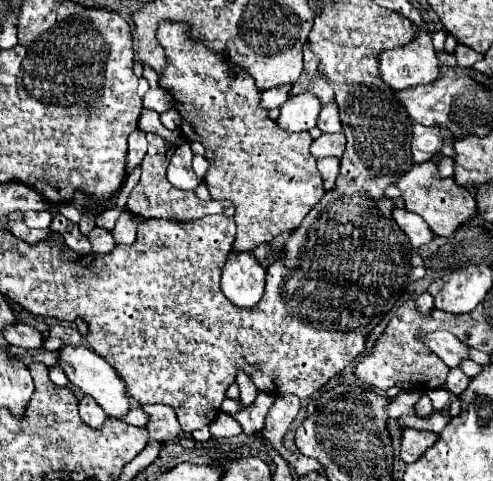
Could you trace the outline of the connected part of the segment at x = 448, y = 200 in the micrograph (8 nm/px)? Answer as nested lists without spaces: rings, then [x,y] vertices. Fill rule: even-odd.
[[[434,161],[416,163],[406,175],[398,177],[394,181],[394,185],[400,189],[400,195],[402,195],[404,203],[406,203],[404,207],[408,211],[412,211],[412,213],[418,213],[436,235],[452,237],[454,231],[464,221],[468,221],[470,217],[476,215],[476,201],[474,201],[472,193],[466,191],[464,187],[458,187],[458,183],[452,177],[442,179],[438,175],[438,169],[436,169]]]

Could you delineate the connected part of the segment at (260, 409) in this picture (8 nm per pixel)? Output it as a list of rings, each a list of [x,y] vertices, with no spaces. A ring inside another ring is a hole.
[[[260,391],[258,397],[256,397],[256,401],[250,407],[246,407],[244,411],[240,411],[240,413],[234,415],[234,419],[242,425],[244,433],[252,435],[256,431],[262,431],[262,423],[266,419],[266,413],[272,407],[274,399],[276,399],[276,395],[270,395],[266,391]]]

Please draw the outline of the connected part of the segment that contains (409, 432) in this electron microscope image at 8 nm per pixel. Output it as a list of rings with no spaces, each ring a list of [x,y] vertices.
[[[402,429],[400,441],[400,457],[404,463],[414,463],[434,441],[438,439],[436,433],[430,431],[416,431],[416,429]]]

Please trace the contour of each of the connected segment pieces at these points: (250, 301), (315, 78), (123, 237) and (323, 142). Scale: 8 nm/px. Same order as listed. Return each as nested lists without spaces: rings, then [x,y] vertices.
[[[250,251],[230,253],[222,269],[222,293],[238,307],[256,307],[264,291],[264,267],[256,263]]]
[[[308,45],[304,47],[304,71],[302,71],[300,79],[292,85],[290,97],[292,97],[292,95],[298,95],[298,93],[304,93],[304,91],[314,93],[314,95],[320,99],[322,107],[326,107],[328,103],[334,101],[334,89],[332,89],[332,85],[328,85],[326,79],[318,73],[318,57],[310,51]]]
[[[128,213],[120,215],[120,219],[116,221],[114,233],[116,233],[116,243],[118,245],[128,245],[130,247],[130,243],[134,243],[134,239],[136,239],[136,225],[132,223]]]
[[[332,133],[332,135],[322,135],[318,139],[314,139],[310,153],[316,159],[322,157],[342,157],[344,155],[344,145],[346,145],[346,137],[342,133]]]

